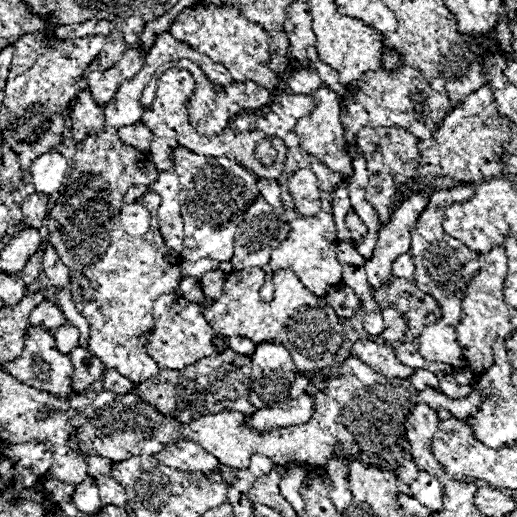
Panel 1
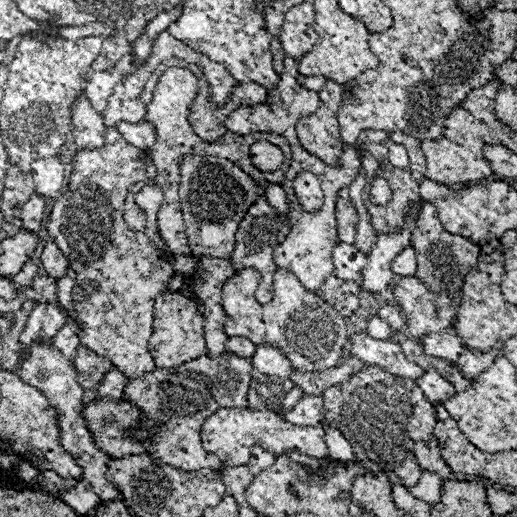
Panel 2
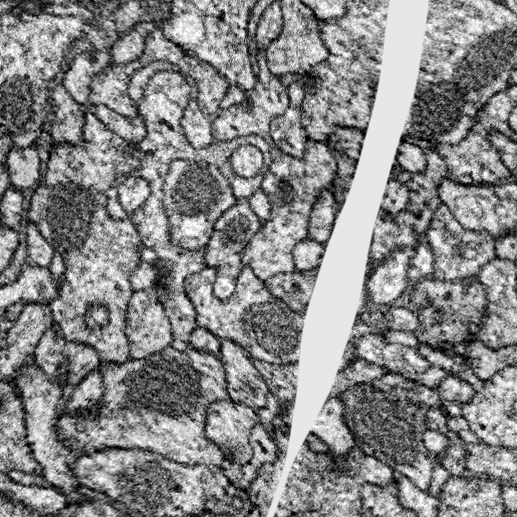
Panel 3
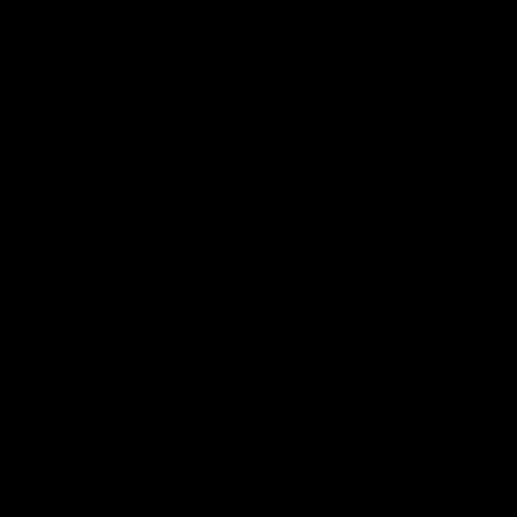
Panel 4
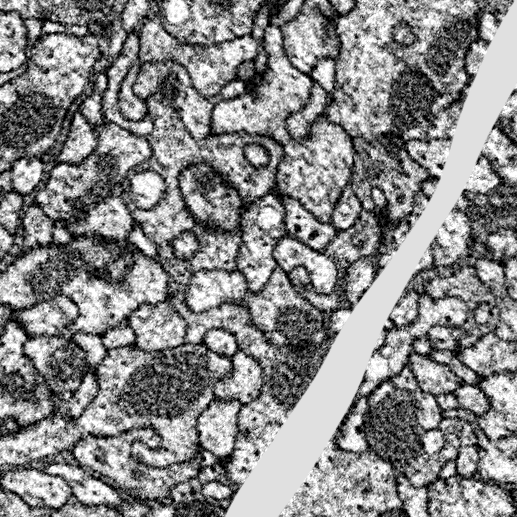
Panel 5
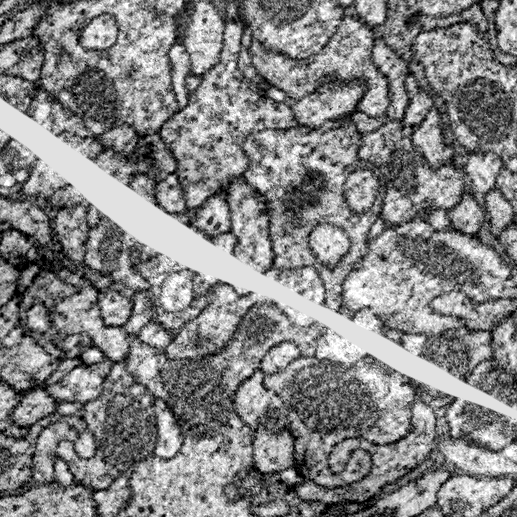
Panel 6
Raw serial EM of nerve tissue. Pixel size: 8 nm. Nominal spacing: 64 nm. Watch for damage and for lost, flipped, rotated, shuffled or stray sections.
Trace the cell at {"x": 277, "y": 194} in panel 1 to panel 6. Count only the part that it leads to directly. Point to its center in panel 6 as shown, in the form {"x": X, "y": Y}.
{"x": 215, "y": 217}

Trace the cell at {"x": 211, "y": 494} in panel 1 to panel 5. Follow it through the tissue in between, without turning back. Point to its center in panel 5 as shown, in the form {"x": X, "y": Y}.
{"x": 111, "y": 457}

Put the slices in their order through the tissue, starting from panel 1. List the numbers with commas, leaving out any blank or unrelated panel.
1, 2, 3, 5, 6

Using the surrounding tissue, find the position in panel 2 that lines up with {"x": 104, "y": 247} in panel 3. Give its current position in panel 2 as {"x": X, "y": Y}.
{"x": 124, "y": 252}

